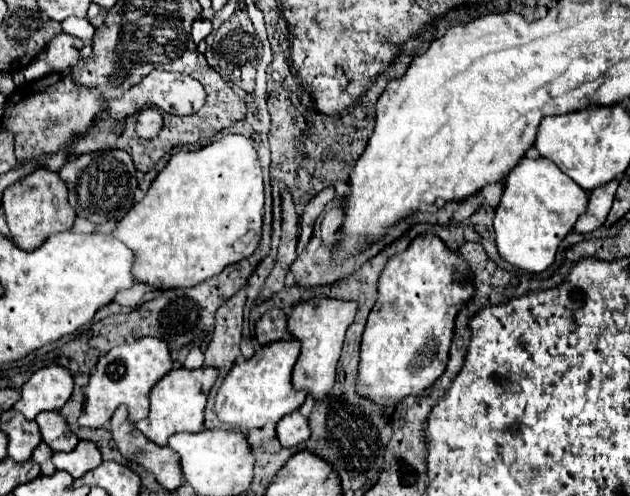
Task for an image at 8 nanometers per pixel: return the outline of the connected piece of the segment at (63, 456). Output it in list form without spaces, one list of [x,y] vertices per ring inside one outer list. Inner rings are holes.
[[[81,440],[77,444],[77,448],[71,450],[71,452],[53,454],[55,468],[69,472],[73,478],[83,476],[91,468],[97,468],[101,462],[103,462],[101,452],[99,452],[97,444],[93,444],[91,440]]]

